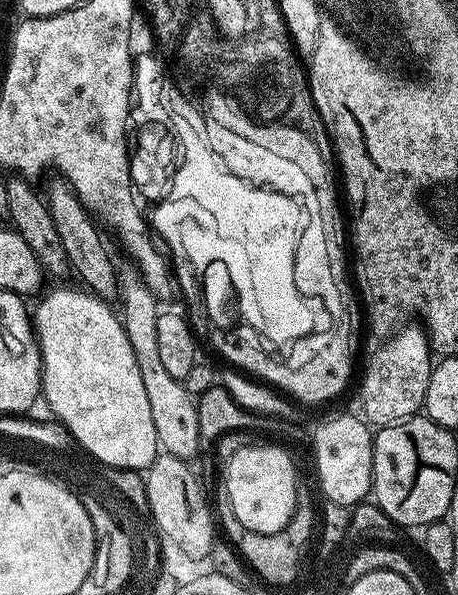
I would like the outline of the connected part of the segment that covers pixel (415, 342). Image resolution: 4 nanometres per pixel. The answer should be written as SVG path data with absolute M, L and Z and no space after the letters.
M399 327L393 335L383 339L366 364L358 396L362 399L361 415L371 425L399 424L401 420L408 420L423 411L432 367L430 338L421 327L406 327Z

